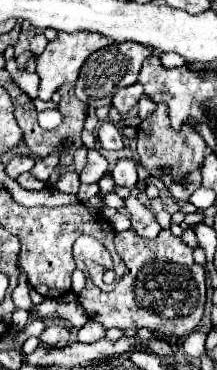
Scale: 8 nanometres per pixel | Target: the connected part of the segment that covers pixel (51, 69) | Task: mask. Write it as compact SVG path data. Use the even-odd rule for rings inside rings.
M58 32L56 40L48 42L46 50L36 56L36 74L40 76L40 86L38 86L38 98L40 100L50 100L52 94L62 86L62 84L74 84L76 78L78 78L78 72L80 72L80 66L84 64L84 60L100 50L100 48L106 48L110 46L112 40L104 38L104 36L98 36L98 34L92 34L92 32L72 32L72 34L66 34L66 32Z

